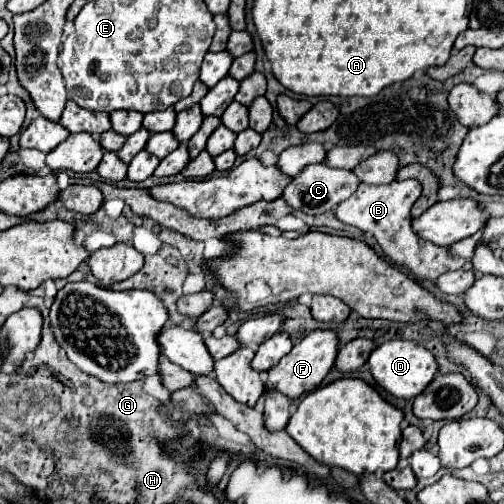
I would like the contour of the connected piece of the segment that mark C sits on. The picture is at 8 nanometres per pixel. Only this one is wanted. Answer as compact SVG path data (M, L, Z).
M313 163L311 167L305 167L303 173L299 173L293 183L283 191L283 197L287 203L307 215L321 215L325 211L335 211L341 201L351 197L359 187L359 177L353 171L347 169L333 169L327 163Z

